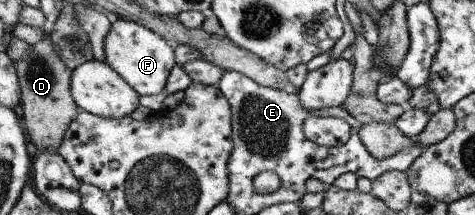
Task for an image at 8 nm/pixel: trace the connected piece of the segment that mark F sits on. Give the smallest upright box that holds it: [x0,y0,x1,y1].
[104,18,175,98]

